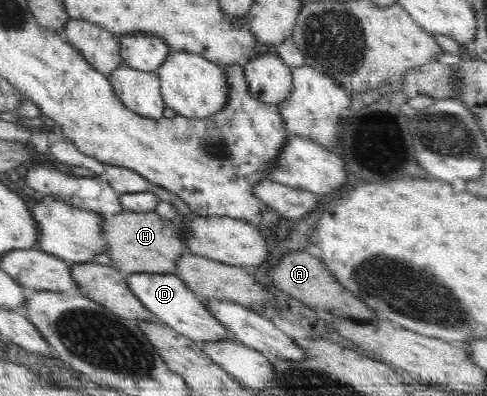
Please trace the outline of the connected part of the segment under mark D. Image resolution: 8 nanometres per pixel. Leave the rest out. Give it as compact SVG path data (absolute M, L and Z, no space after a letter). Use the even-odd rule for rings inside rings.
M137 272L126 275L125 278L133 294L151 311L151 314L157 316L161 323L165 323L179 334L196 342L235 341L235 334L215 318L205 302L199 300L195 291L187 287L174 272L155 274Z

